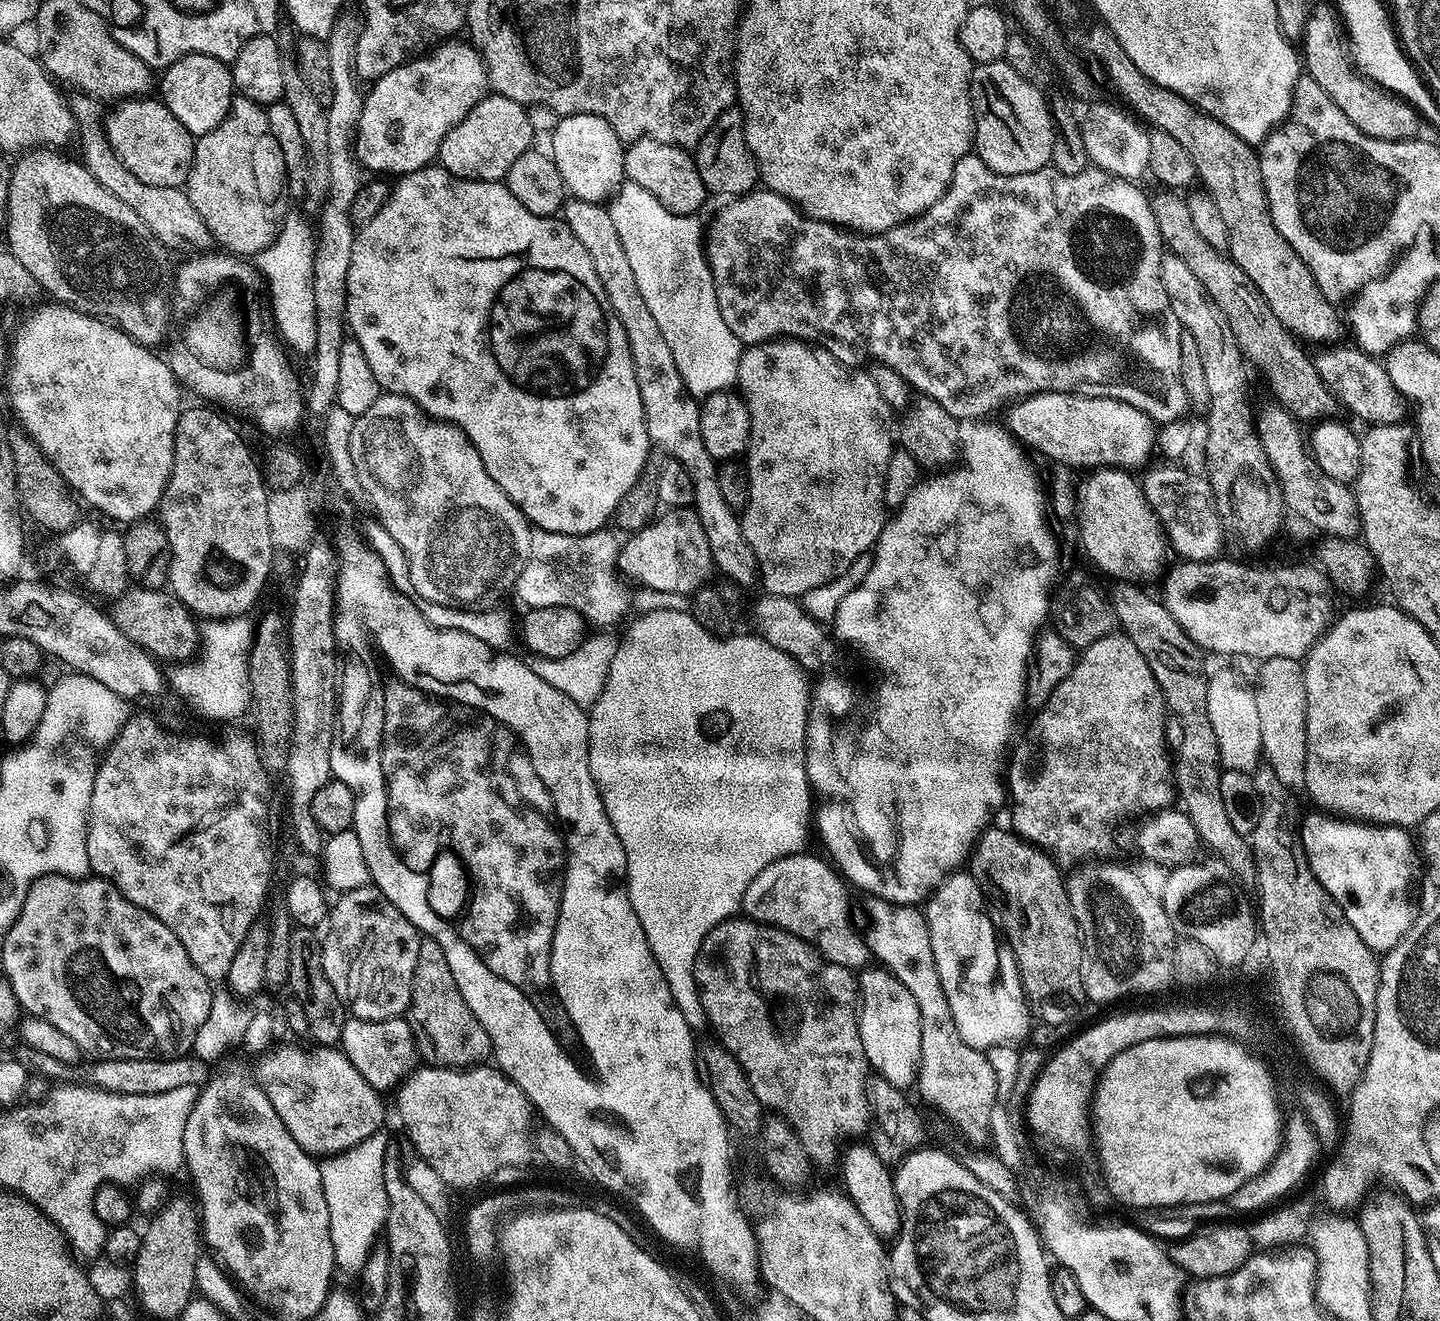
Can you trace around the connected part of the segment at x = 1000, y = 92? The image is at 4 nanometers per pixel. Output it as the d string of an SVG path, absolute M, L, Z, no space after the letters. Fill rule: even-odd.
M1003 60L989 64L977 64L972 69L972 114L976 118L974 152L998 174L1030 174L1034 170L1049 167L1056 129L1052 126L1052 110L1041 89L1030 83L1018 70L1010 70Z

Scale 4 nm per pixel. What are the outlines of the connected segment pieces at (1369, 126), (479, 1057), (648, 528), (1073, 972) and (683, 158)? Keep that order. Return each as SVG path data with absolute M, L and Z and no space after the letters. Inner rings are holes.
M1317 3L1308 15L1302 37L1302 68L1326 94L1334 101L1334 106L1370 138L1379 140L1411 140L1422 124L1422 116L1411 104L1392 93L1384 91L1357 71L1353 52L1349 45L1349 36L1335 3Z
M421 939L418 946L417 966L414 968L412 1003L410 1007L410 1023L412 1033L416 1035L416 1045L420 1047L420 1055L429 1065L442 1068L471 1068L485 1063L484 1060L493 1055L490 1034L474 1018L474 1010L466 1006L466 998L462 998L462 990L458 990L458 982L454 982L454 974L450 974L450 962L446 962L446 954L442 954L442 946L436 940Z
M695 507L661 511L651 523L631 533L621 543L616 567L621 577L629 576L641 589L682 595L696 592L708 580L708 571L711 573L714 565Z
M989 826L981 832L966 868L978 882L983 899L990 908L992 903L995 923L1014 954L1024 994L1035 1005L1035 1015L1039 1019L1041 1016L1048 1024L1060 1024L1068 1012L1052 999L1055 996L1085 999L1080 973L1082 942L1070 906L1066 880L1062 872L1060 876L1057 861L1043 848L1028 843L1007 827L996 827Z
M649 136L633 140L625 147L624 174L627 179L642 186L642 190L650 190L650 194L654 194L654 198L658 198L666 210L679 216L696 216L704 199L709 199L710 196L689 149L679 148L677 144L658 142Z

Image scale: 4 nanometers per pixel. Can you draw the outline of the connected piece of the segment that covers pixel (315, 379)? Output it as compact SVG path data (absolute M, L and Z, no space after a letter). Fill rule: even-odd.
M340 30L340 40L336 40L336 52L328 52L328 60L336 60L336 64L328 64L328 78L330 81L330 97L332 101L327 101L326 111L328 113L328 125L330 126L330 190L328 191L328 199L323 205L322 213L324 212L324 237L319 237L318 240L318 259L315 261L315 275L313 283L313 296L314 296L314 310L317 311L317 344L314 349L314 357L316 356L312 364L312 389L306 392L306 412L307 415L317 416L317 418L323 418L328 411L331 410L332 406L336 404L336 395L338 394L338 353L342 350L342 342L346 338L346 311L344 306L348 301L348 287L346 286L346 274L350 270L350 254L354 250L354 242L356 241L357 229L354 227L354 221L352 218L352 203L354 198L358 194L360 185L365 183L366 176L362 171L362 165L356 158L354 151L354 137L358 131L358 125L360 122L360 115L362 114L362 106L364 105L364 96L362 95L361 85L358 83L357 77L354 76L351 80L348 80L348 44L344 44L344 30Z

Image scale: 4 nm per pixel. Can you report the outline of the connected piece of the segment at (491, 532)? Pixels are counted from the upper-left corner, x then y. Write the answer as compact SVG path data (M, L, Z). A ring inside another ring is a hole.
M384 392L369 409L355 417L351 431L350 451L367 502L369 500L376 507L377 514L375 515L381 526L389 531L394 541L398 542L405 552L406 562L409 563L410 582L415 595L426 598L431 604L441 604L447 608L462 608L466 612L490 612L499 609L500 603L515 589L518 578L526 566L530 554L530 538L534 528L528 523L522 510L518 510L516 503L502 490L502 486L498 486L498 482L494 482L494 478L486 474L486 466L478 450L474 450L470 438L466 438L466 434L453 424L447 424L444 420L433 420L410 398L393 392Z

